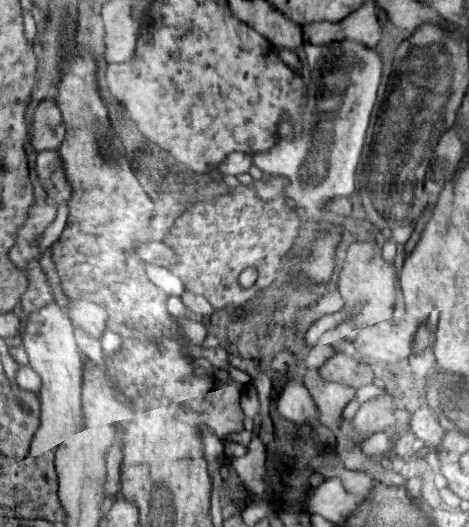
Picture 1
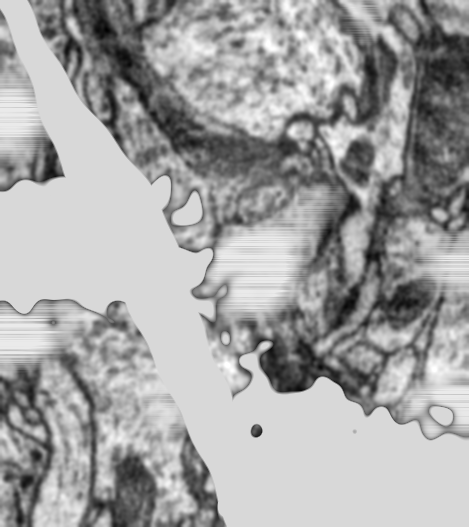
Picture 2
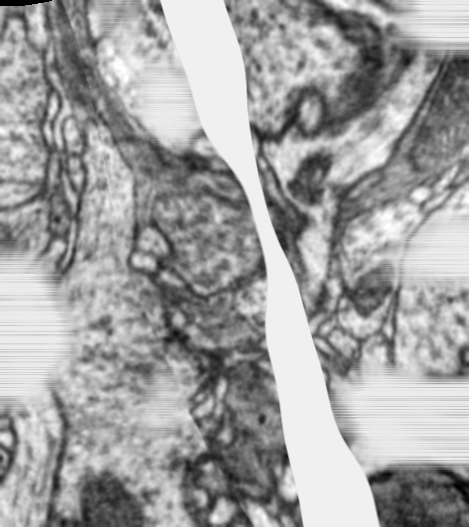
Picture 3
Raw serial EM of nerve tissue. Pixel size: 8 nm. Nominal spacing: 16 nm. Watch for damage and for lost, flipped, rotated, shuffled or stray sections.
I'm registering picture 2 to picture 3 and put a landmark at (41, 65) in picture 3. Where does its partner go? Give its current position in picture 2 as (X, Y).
(59, 13)

